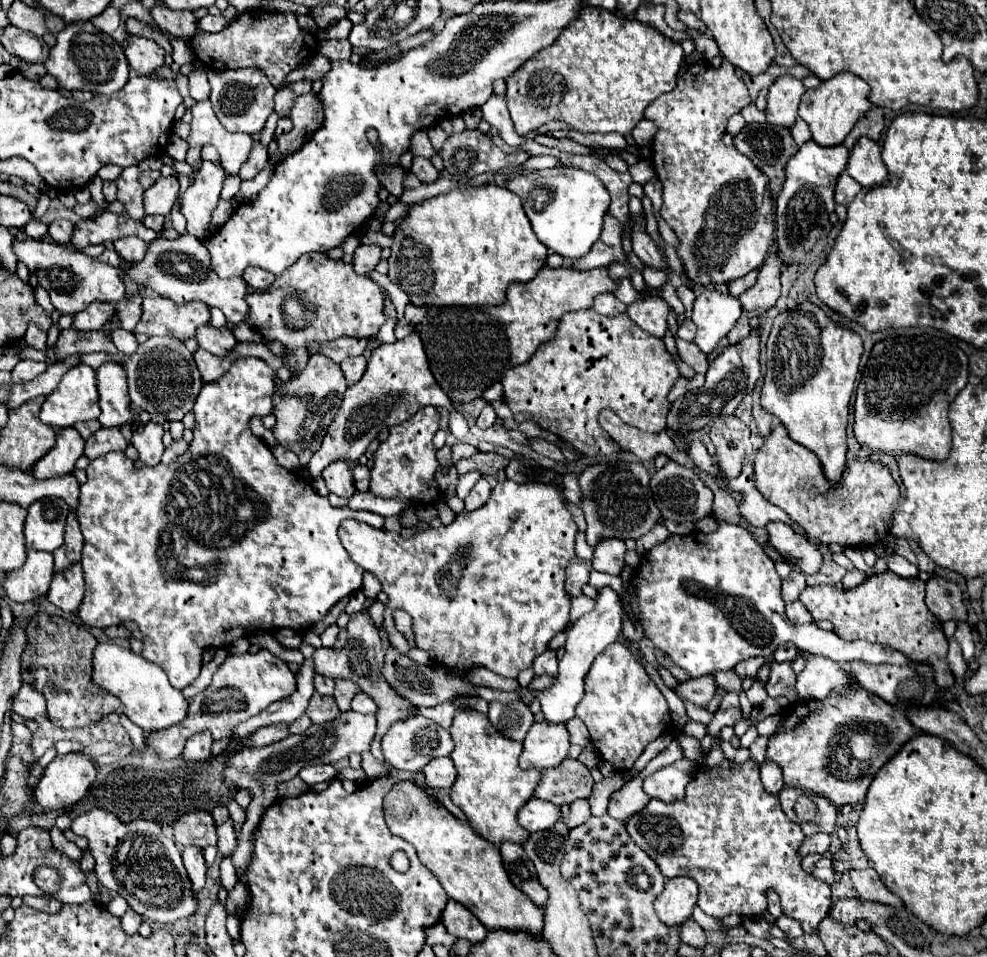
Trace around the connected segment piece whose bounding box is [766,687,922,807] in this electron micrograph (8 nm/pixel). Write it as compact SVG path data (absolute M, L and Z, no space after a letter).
M862 687L852 689L850 697L836 699L834 695L826 701L810 701L810 713L806 717L792 717L792 713L786 717L784 723L780 723L778 731L770 737L766 759L776 761L784 771L784 783L794 789L804 789L816 795L826 797L834 805L846 805L846 803L862 803L866 797L866 791L878 773L882 765L886 765L914 735L922 735L920 729L916 729L904 711L892 707L878 695L872 695L864 691Z

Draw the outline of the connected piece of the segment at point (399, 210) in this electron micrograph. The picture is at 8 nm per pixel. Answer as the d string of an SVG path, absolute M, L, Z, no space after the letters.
M395 203L386 213L386 221L402 219L402 215L408 215L408 209L410 209L410 205L406 205L406 203Z

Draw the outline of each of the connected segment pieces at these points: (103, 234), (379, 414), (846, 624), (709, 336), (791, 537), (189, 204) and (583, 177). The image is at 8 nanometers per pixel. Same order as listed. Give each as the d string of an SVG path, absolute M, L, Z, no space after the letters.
M110 211L100 213L94 219L82 219L76 223L72 243L76 247L86 247L86 245L98 245L122 237L140 237L146 243L156 239L158 233L144 227L140 221L130 219L128 215L116 215Z
M412 333L404 341L380 345L378 349L372 351L372 357L368 361L368 367L362 379L354 383L352 387L348 387L344 401L338 409L338 415L328 427L322 447L312 455L310 465L308 465L312 477L320 477L324 467L328 467L334 461L356 461L360 455L366 453L370 441L376 439L382 427L398 425L410 419L418 409L426 405L448 409L450 411L450 431L458 439L466 437L468 423L464 415L454 409L454 405L450 403L450 397L442 391L442 387L438 387L436 379L432 377L424 347L420 343L420 335Z
M884 571L868 577L862 585L848 591L838 591L836 587L830 585L806 587L800 595L800 601L816 621L818 619L832 621L834 631L840 635L840 639L846 641L866 639L870 643L896 647L898 651L902 651L908 657L914 657L916 661L930 659L934 679L936 683L942 683L942 677L950 679L952 675L948 669L944 669L948 667L946 661L948 639L944 637L942 623L928 611L924 603L924 589L926 583L920 581L918 577L906 579L892 571Z
M704 289L696 301L692 311L692 321L698 331L694 343L702 353L710 353L716 343L728 335L742 313L742 305L732 295L722 295L714 289Z
M780 521L768 523L766 529L770 535L770 543L788 563L796 565L804 575L814 575L820 571L822 555L820 555L816 543L794 533L788 525L784 525Z
M204 161L200 171L194 177L194 183L186 189L180 201L180 213L186 217L186 229L190 235L204 239L210 229L210 215L220 199L222 191L222 181L224 181L224 171L222 167Z
M554 167L516 175L514 179L508 179L504 187L522 199L536 237L550 251L566 259L578 259L590 251L594 241L598 241L610 195L596 175L574 167Z

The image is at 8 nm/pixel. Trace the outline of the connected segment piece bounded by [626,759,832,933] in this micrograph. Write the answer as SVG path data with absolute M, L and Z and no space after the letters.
M754 759L746 763L722 761L716 767L702 767L688 783L688 793L678 803L662 803L652 799L640 813L628 819L626 827L636 845L640 845L660 867L664 877L686 875L692 877L698 887L698 907L712 917L726 917L738 913L744 917L764 915L768 911L766 893L772 889L780 897L783 912L802 923L806 933L812 933L820 921L828 915L832 893L830 887L802 869L802 857L798 853L804 833L798 823L790 821L776 795L766 793L760 781L760 765Z

